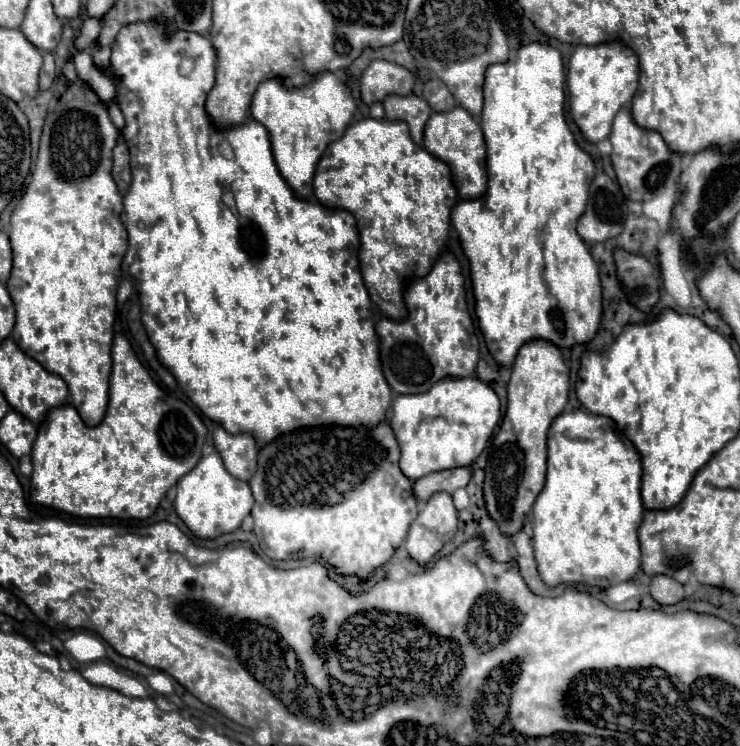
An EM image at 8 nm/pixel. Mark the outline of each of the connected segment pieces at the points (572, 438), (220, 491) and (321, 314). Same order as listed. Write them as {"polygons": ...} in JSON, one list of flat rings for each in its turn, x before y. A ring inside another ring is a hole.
{"polygons":[[[586,410,562,412,548,432,548,474,534,514,534,554,544,584,588,584,600,590,634,580,640,570,638,528,644,506,640,496,640,456,618,434,610,418]],[[218,452,204,456,192,472,188,472,176,486,174,510,180,520,190,528,190,532,204,540,214,540,220,534,228,534,240,528,246,514,250,514,254,504,248,482,230,476,222,464]],[[138,22,124,26,116,42,112,46,112,70,116,76,122,78,118,84,118,106,126,118,126,128,122,136,130,148,130,166,132,166,132,184,128,194,124,196,124,210,122,222,128,234,128,252,124,258,124,272,134,276,136,290,140,292,140,306,142,306,142,324,148,332,150,342,154,344,156,356,164,368,168,368,174,378,178,380,180,388,188,394,188,398,200,408,204,416,222,424,226,432,254,432,258,446,266,446,282,432,294,432,300,428,312,428,322,424,346,426,346,428,374,428,382,420,388,420,390,404,392,404,392,390,386,384,380,366,378,354,378,336,376,336,376,310,368,296,366,284,360,274,360,236,356,228,356,220,346,210,330,210,318,202,300,200,292,194,286,180,280,176,272,150,268,132,262,124,248,120,244,124,234,126,234,130,214,132,216,128,210,124,208,114,204,110,206,94,214,86,214,64,216,54,208,38,190,34,190,32,176,32,166,34,160,22],[218,140,226,140,232,146,234,156,228,160,218,150],[230,186,234,192,234,210,230,210,222,202,222,188]]]}

